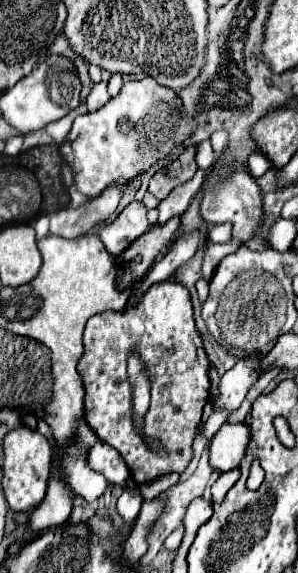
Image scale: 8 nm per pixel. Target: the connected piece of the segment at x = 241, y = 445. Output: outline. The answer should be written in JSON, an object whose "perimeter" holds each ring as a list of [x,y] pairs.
{"perimeter":[[[224,424],[210,440],[210,466],[220,472],[240,468],[250,444],[250,428],[246,424]]]}

